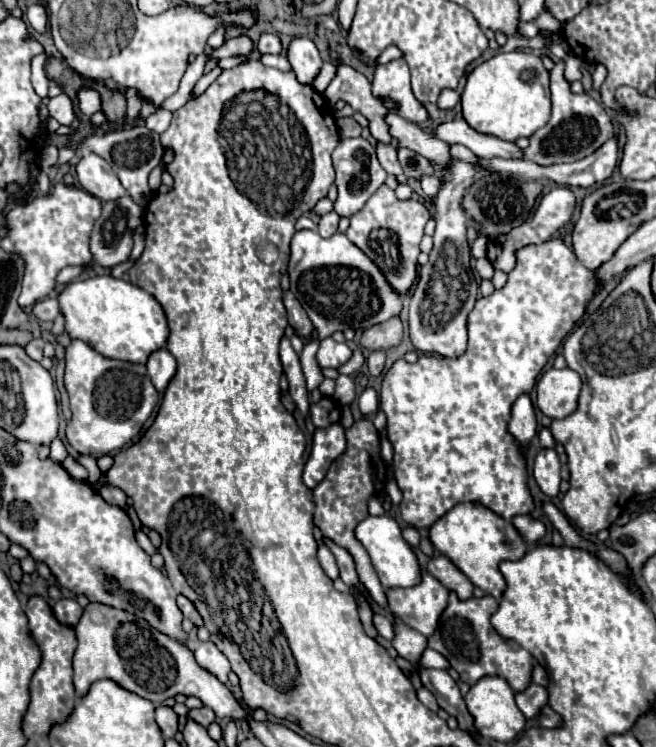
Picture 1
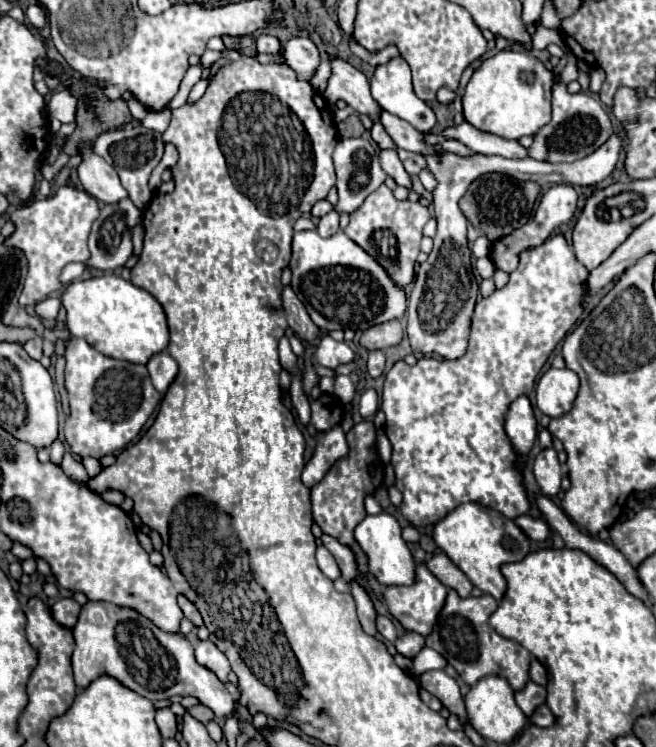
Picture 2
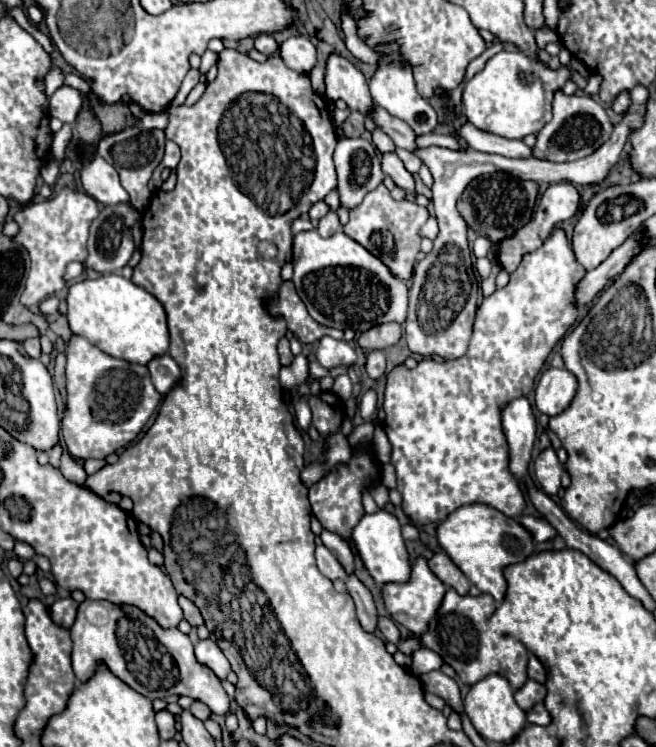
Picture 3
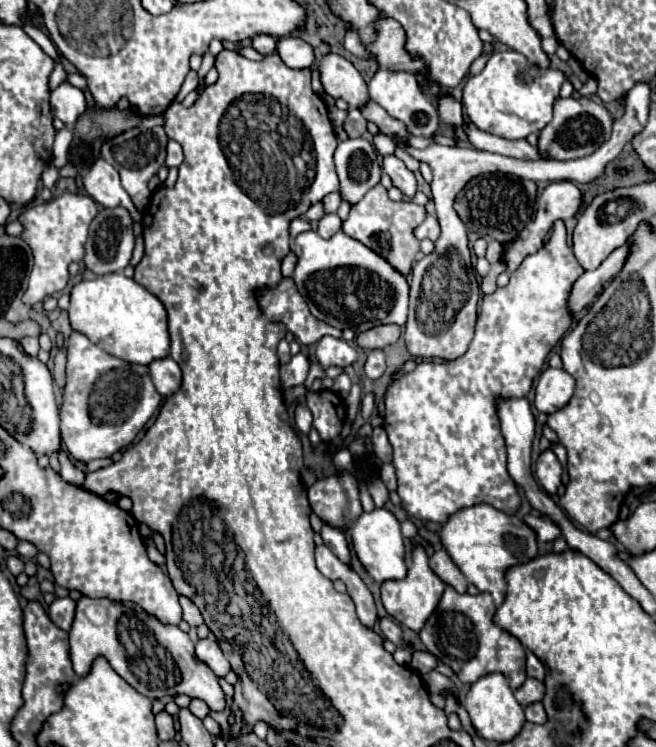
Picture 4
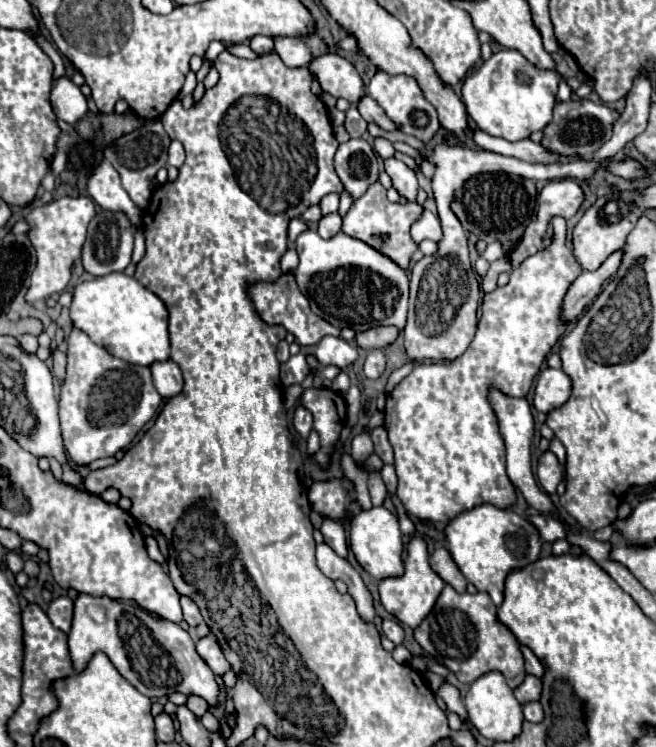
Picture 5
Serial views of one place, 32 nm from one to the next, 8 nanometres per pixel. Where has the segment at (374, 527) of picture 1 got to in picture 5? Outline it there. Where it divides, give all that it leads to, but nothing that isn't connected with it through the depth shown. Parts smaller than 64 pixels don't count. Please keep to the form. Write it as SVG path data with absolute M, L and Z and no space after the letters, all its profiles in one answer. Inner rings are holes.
M384 506L362 510L358 516L354 516L354 520L350 522L350 548L356 554L360 566L376 580L402 576L404 572L404 562L402 562L404 544L402 544L398 518L392 512L388 512Z

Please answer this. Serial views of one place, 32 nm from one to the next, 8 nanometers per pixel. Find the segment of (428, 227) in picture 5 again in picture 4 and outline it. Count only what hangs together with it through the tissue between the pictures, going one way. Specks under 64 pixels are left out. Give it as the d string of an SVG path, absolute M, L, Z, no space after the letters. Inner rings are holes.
M428 214L428 218L424 220L424 224L416 228L416 238L420 238L420 240L422 240L422 238L436 240L438 236L440 236L440 224L438 224L436 216L430 216L430 214Z

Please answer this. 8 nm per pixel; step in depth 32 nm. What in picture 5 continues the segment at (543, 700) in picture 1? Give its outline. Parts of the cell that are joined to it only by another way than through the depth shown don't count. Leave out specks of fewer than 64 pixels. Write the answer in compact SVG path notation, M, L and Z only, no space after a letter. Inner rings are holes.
M526 676L524 682L514 690L514 696L520 704L540 700L540 694L542 694L542 682L536 676Z

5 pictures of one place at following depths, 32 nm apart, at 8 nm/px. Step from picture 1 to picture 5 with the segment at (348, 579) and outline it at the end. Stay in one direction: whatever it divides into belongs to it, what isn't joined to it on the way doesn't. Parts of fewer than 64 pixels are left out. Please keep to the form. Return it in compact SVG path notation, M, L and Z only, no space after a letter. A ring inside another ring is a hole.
M324 518L324 524L320 528L322 536L324 536L324 542L342 558L348 558L348 544L346 544L346 534L344 534L344 528L330 520L330 518Z

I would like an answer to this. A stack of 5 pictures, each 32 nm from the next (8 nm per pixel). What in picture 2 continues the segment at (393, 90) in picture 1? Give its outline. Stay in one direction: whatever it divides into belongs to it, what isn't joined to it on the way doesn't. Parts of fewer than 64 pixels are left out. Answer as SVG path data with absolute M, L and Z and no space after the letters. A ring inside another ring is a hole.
M394 58L388 64L378 66L370 84L374 100L390 114L410 122L416 130L428 132L436 124L430 106L414 94L406 60Z

